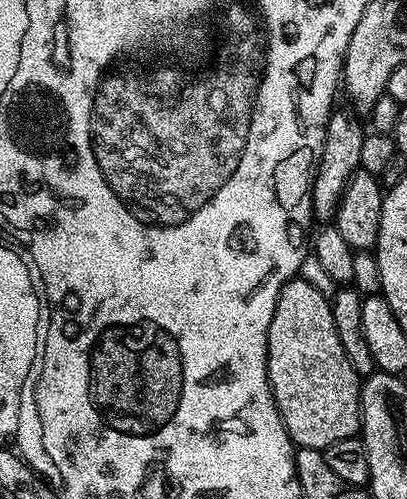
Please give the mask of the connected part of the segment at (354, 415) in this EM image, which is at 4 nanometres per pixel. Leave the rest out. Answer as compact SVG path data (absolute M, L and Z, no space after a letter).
M295 277L291 279L290 282L285 283L282 286L282 291L278 295L276 309L272 313L272 325L268 325L266 376L268 377L270 388L274 394L276 409L288 429L290 440L298 447L307 447L308 449L316 449L317 451L323 452L328 445L332 445L336 441L353 439L359 434L362 425L362 379L356 373L356 369L352 369L352 361L348 361L348 353L344 353L344 345L340 345L340 337L336 337L336 321L332 317L330 300L324 297L324 293L319 293L313 285L308 285L308 281L304 281L300 277Z

